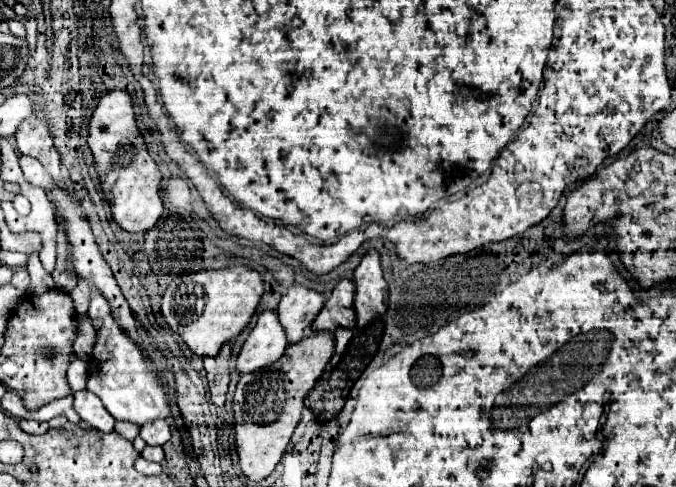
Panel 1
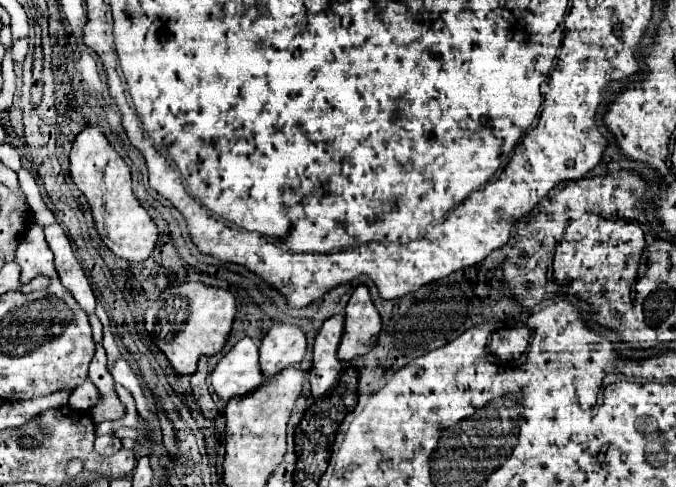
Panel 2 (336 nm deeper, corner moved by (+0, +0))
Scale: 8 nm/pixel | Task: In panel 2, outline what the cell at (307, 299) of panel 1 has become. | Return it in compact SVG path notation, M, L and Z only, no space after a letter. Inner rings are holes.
M273 323L269 333L261 339L259 363L265 377L279 373L285 367L299 365L307 349L305 333L291 323Z

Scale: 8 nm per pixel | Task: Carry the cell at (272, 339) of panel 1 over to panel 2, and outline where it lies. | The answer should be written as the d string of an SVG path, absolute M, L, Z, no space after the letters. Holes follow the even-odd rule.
M243 337L213 369L211 385L221 399L245 395L263 383L259 369L259 347L251 337Z

